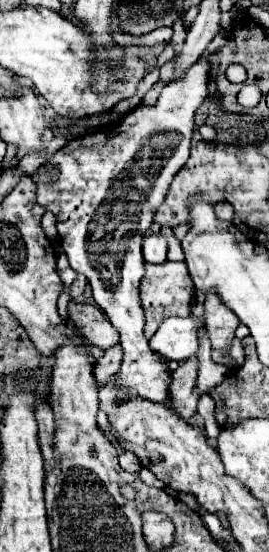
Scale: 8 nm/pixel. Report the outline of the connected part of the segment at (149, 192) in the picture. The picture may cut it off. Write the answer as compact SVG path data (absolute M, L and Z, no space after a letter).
M199 57L199 61L195 61L195 65L191 65L191 69L187 69L183 77L179 77L179 81L163 87L155 107L139 105L115 125L109 125L103 131L97 131L95 135L71 139L51 157L51 165L59 169L57 179L51 181L51 185L39 185L39 181L35 181L37 203L57 217L57 231L71 267L89 279L93 287L93 299L97 301L97 305L103 309L107 319L121 335L121 347L125 351L125 357L117 377L121 379L123 389L135 389L143 399L155 403L169 401L167 385L171 385L171 369L157 353L149 349L149 341L143 335L143 309L139 305L139 281L143 279L145 261L141 255L141 241L145 229L153 223L155 209L165 201L165 193L175 173L189 157L189 141L195 127L193 117L197 107L209 95L207 89L209 73L211 73L209 59Z

